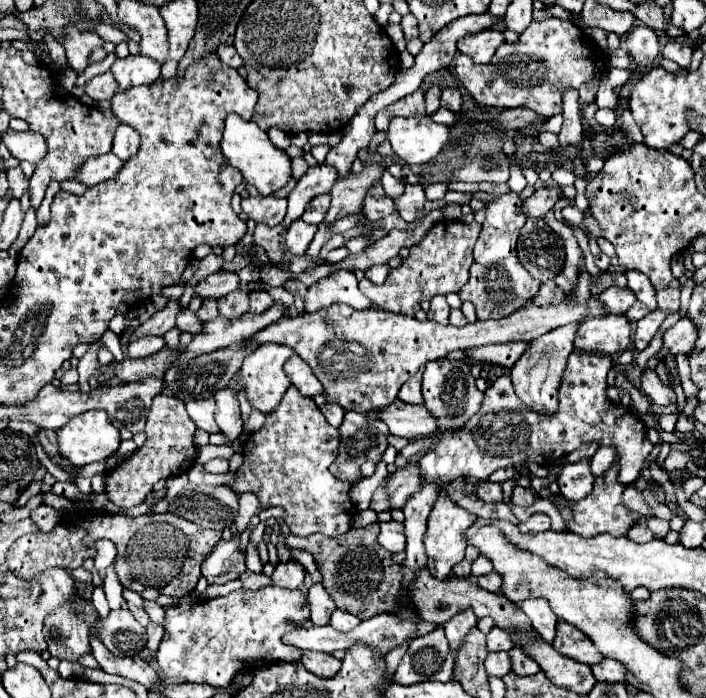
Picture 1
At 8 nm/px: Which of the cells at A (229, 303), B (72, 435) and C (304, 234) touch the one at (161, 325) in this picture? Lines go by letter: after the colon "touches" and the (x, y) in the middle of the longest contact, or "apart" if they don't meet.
A: apart
B: apart
C: apart

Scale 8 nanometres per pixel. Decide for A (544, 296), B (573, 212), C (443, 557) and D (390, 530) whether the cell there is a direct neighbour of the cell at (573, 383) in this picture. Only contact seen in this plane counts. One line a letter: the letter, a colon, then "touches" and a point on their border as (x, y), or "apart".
A: apart
B: apart
C: touches (425, 530)
D: touches (404, 536)

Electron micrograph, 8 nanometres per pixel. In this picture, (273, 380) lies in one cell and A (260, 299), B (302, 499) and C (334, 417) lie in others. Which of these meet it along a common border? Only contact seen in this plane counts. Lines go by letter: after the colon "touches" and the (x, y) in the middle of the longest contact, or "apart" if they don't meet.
A: apart
B: touches (280, 400)
C: apart

